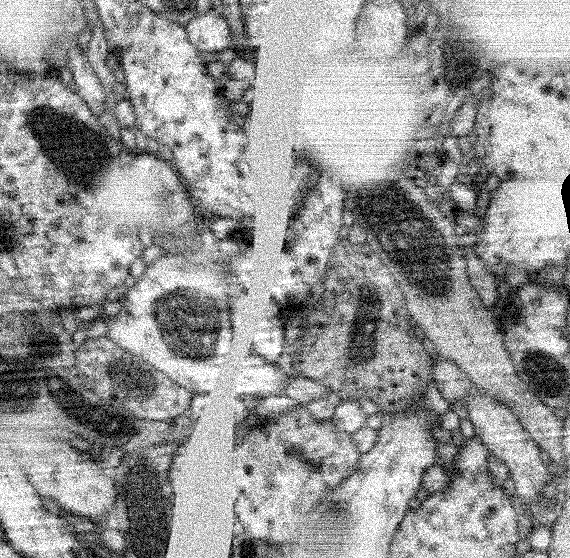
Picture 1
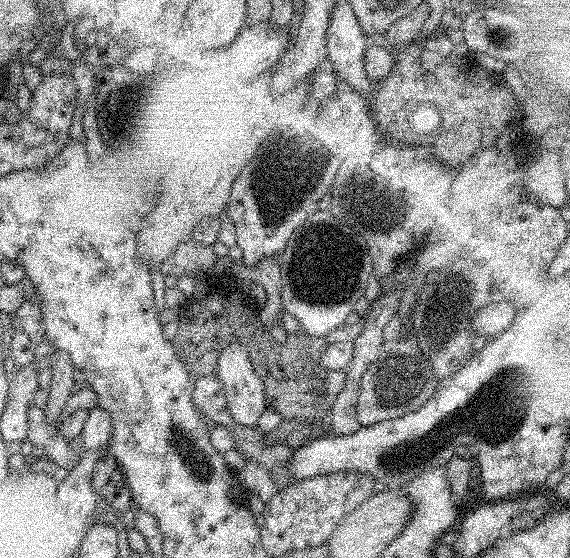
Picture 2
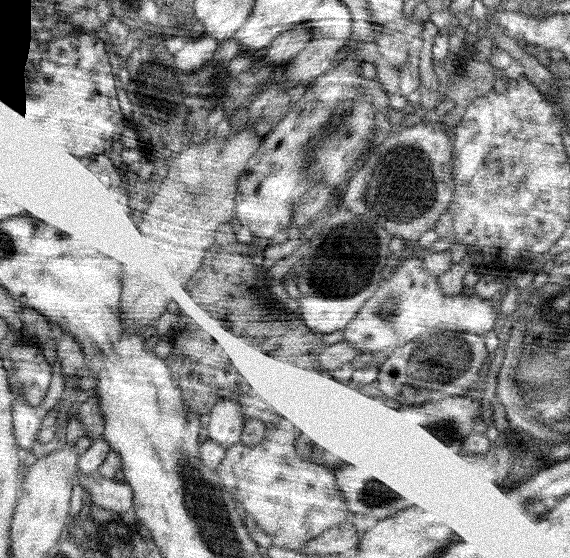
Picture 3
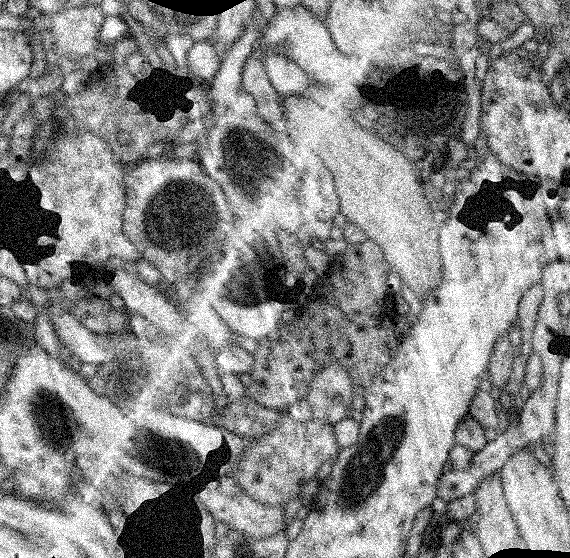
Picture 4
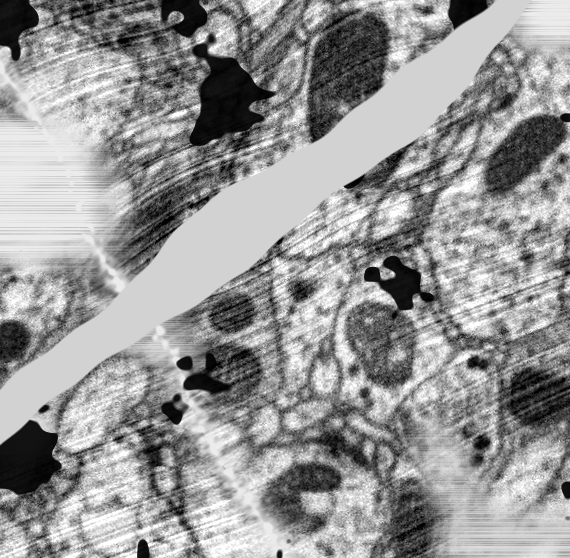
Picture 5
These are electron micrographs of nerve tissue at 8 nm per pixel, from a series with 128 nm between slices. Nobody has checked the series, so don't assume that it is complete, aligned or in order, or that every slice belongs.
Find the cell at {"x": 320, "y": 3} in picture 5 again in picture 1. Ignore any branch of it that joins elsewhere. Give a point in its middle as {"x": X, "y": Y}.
{"x": 211, "y": 33}

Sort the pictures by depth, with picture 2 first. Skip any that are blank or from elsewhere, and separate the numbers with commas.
2, 4, 3, 1, 5

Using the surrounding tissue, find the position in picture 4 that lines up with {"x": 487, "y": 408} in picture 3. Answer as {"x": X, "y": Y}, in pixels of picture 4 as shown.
{"x": 96, "y": 439}

